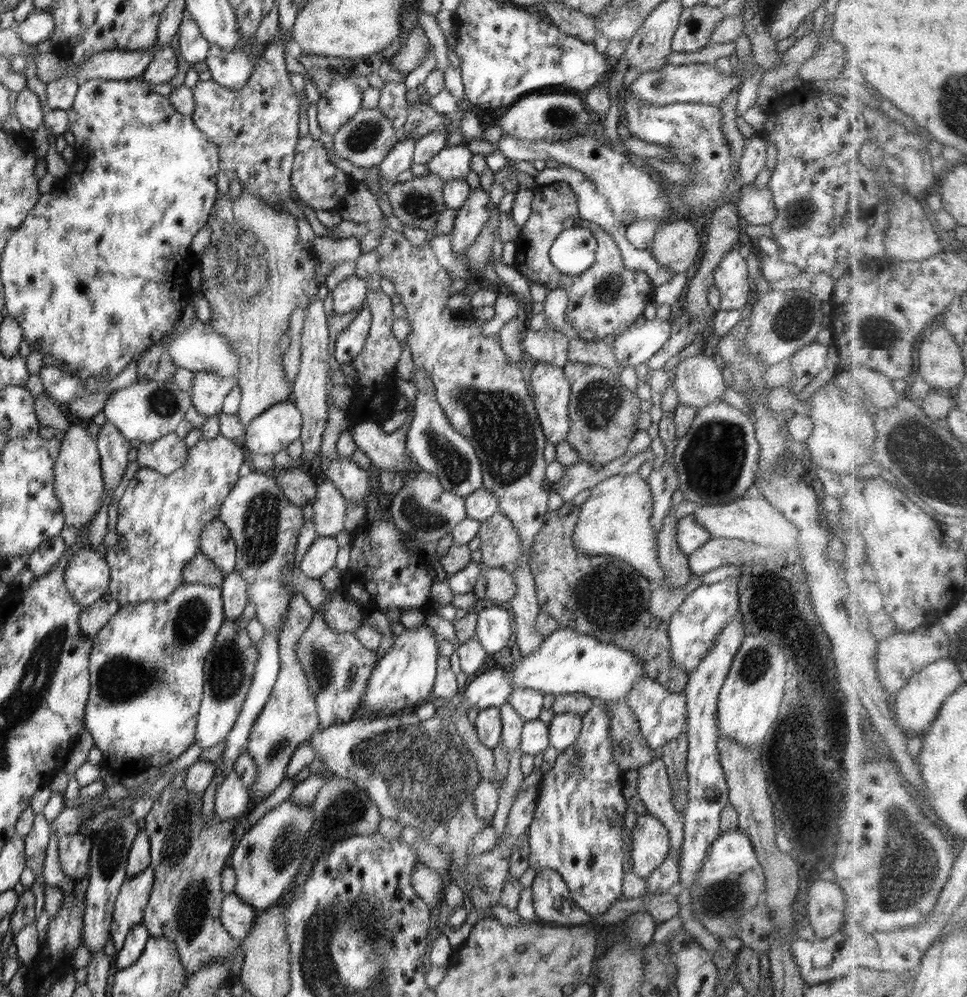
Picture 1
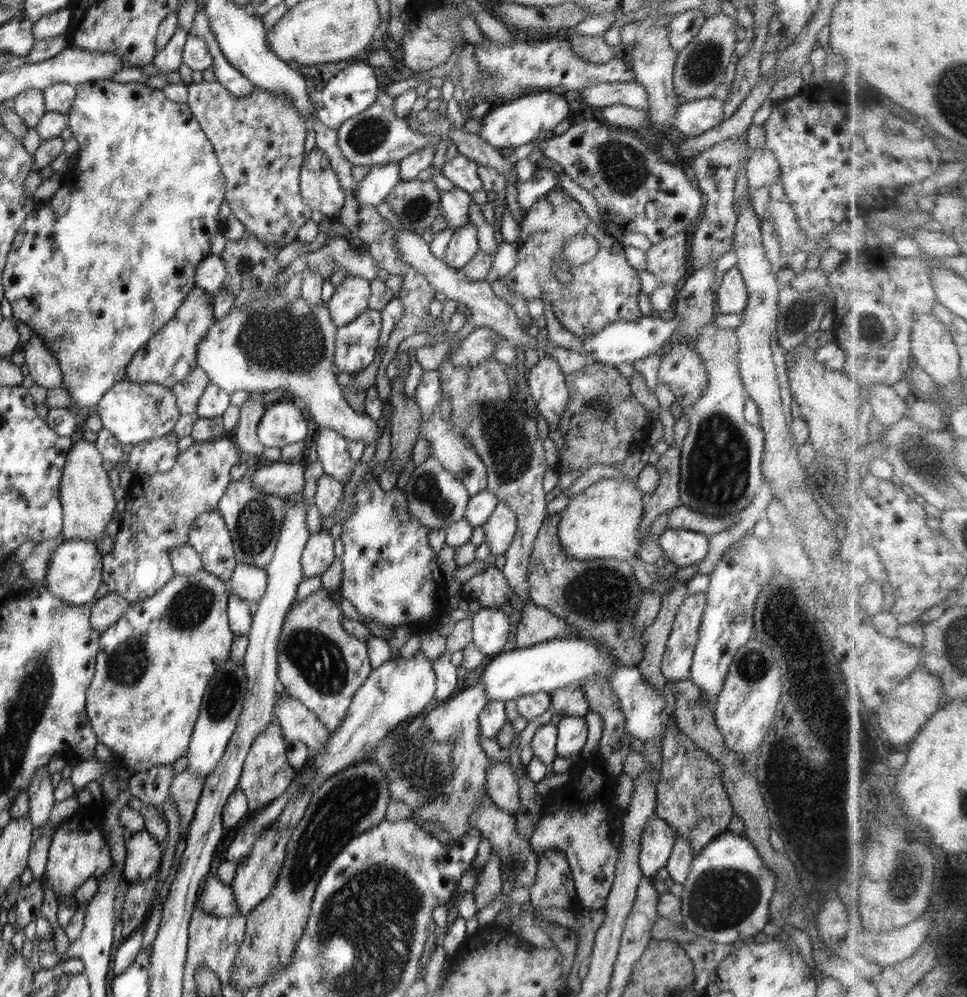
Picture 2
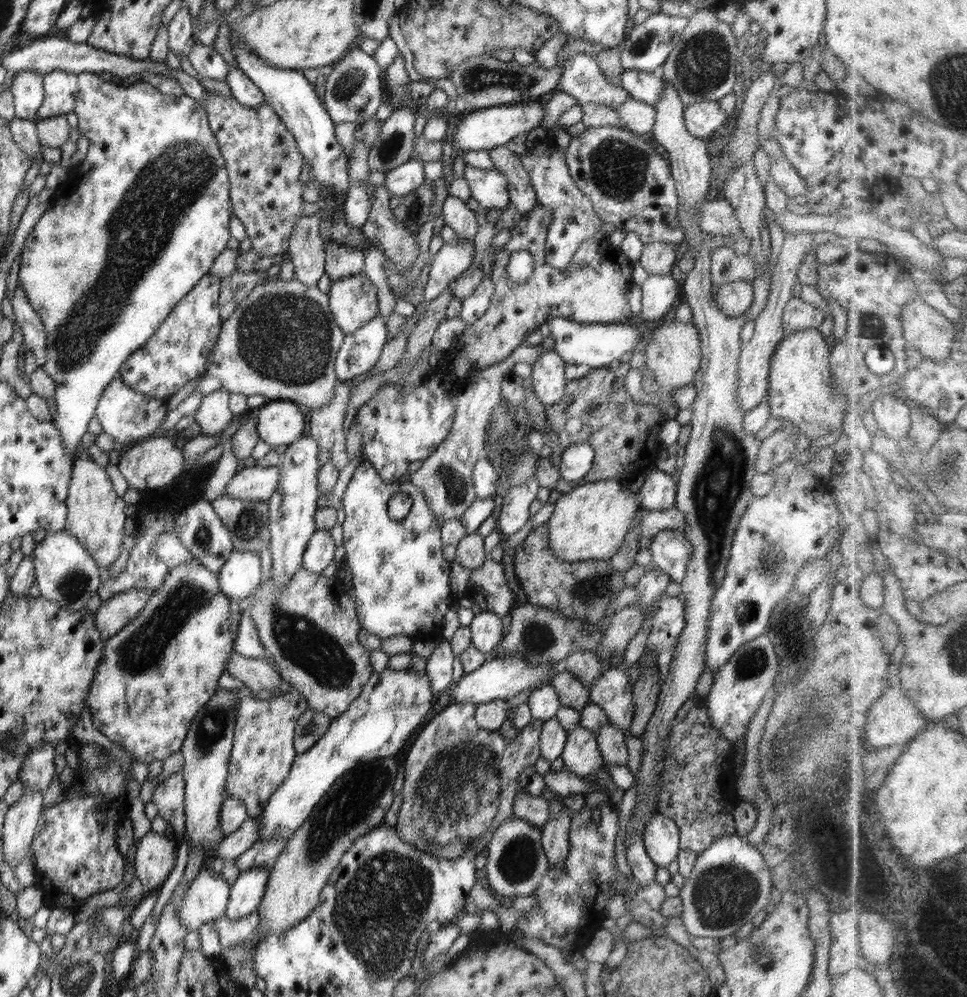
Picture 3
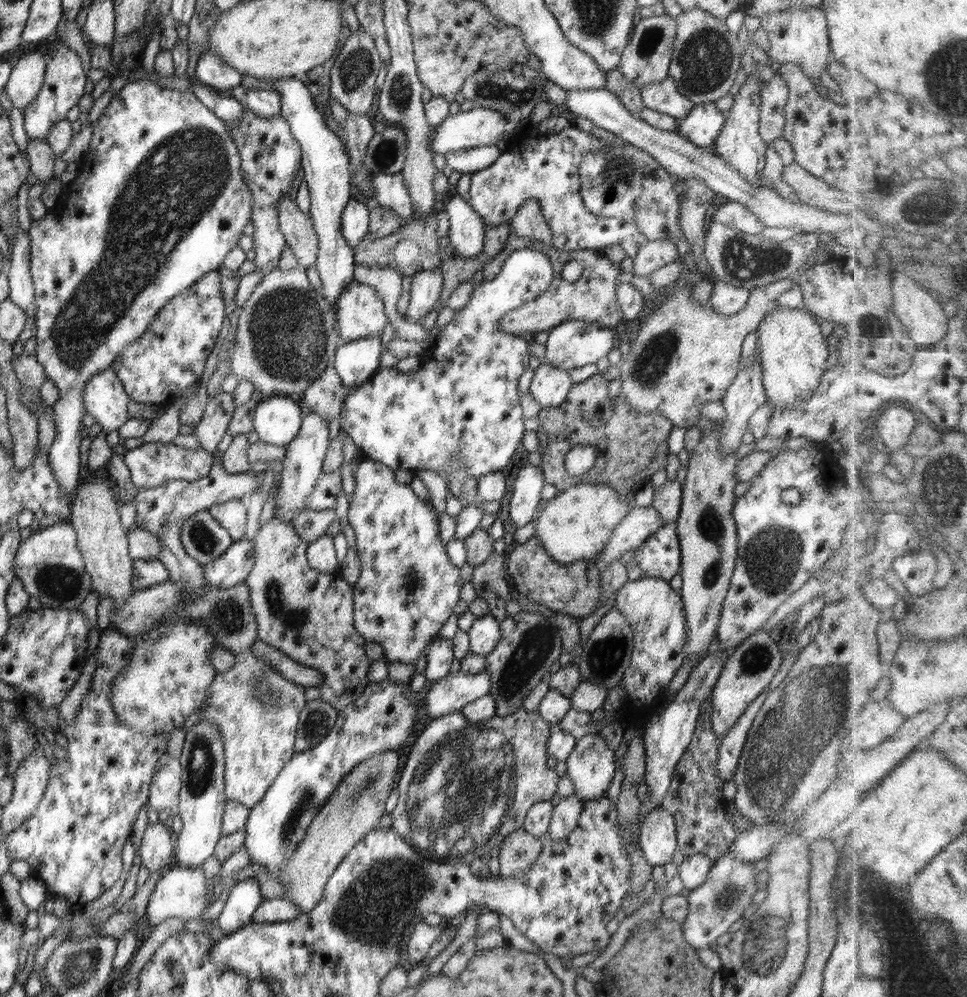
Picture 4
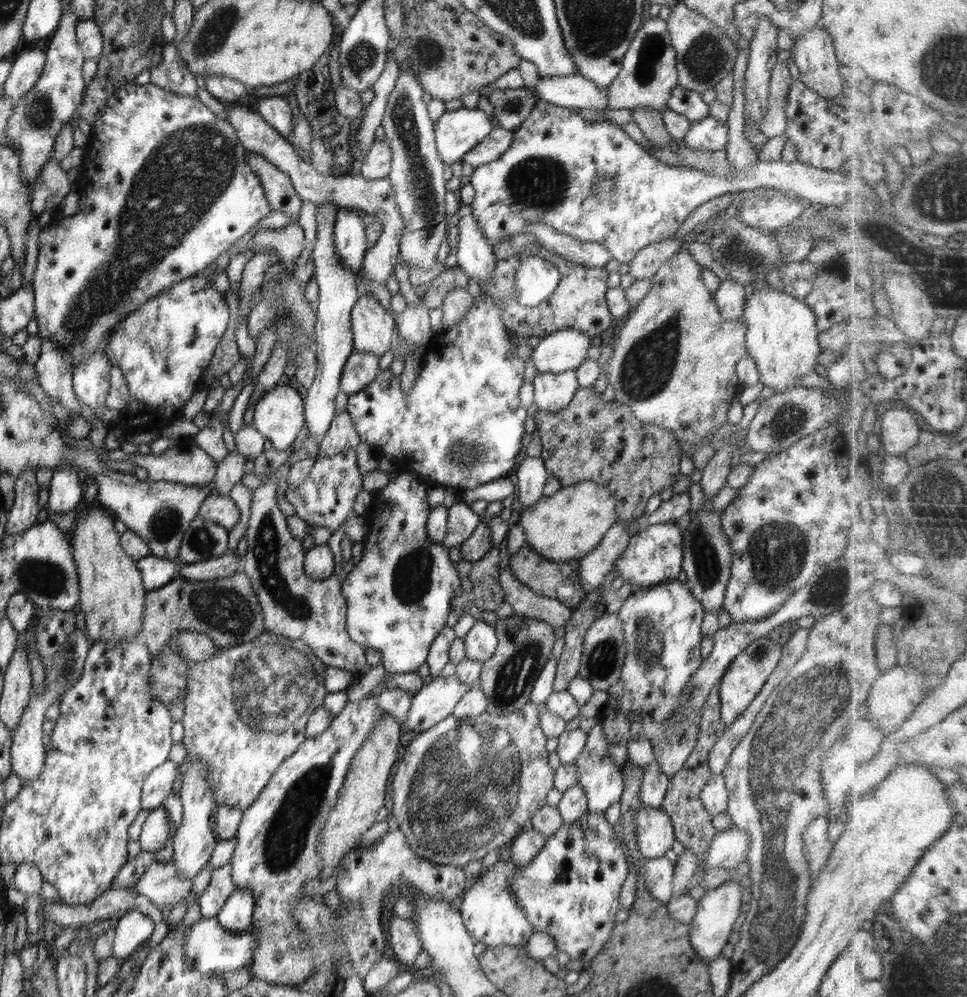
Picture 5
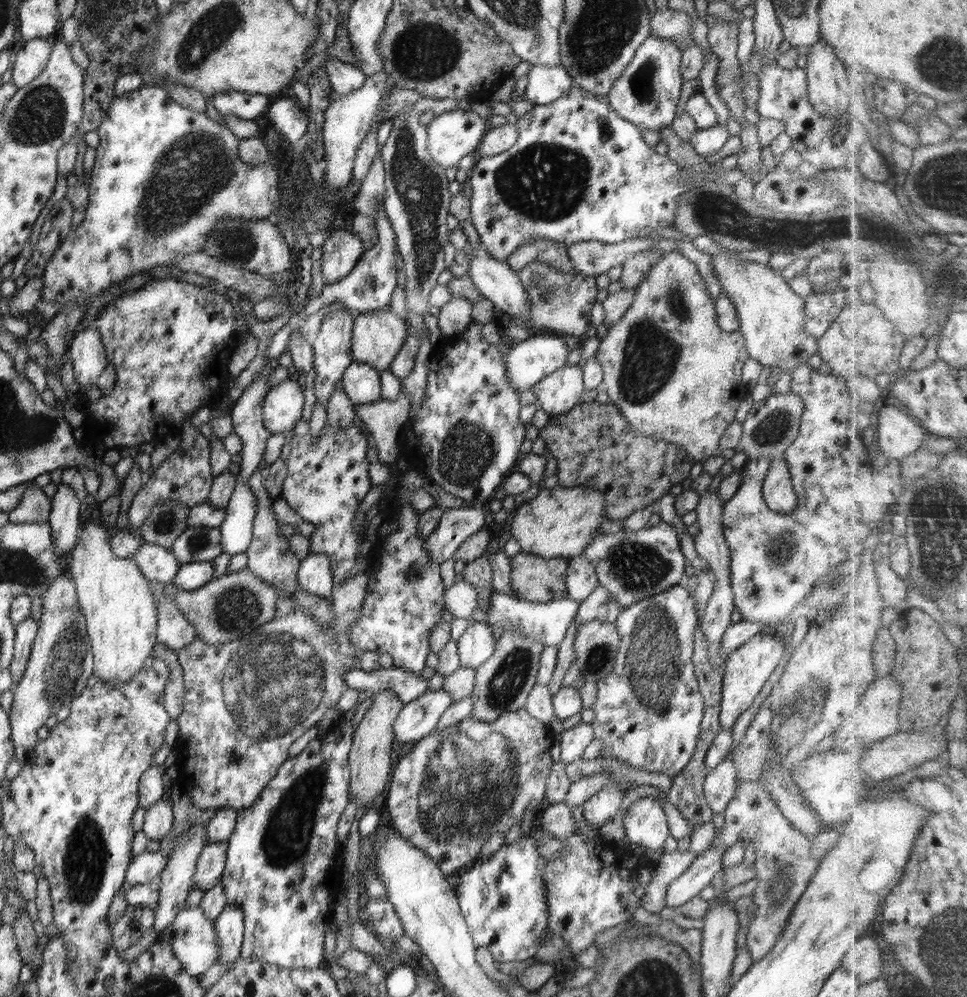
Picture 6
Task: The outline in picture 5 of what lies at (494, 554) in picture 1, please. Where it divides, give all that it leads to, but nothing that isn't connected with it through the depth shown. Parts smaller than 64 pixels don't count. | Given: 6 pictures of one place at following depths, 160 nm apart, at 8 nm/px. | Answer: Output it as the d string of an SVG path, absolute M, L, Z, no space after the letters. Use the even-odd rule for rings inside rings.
M538 454L535 458L526 457L516 470L516 494L522 507L532 507L542 499L550 473L546 471L546 465Z

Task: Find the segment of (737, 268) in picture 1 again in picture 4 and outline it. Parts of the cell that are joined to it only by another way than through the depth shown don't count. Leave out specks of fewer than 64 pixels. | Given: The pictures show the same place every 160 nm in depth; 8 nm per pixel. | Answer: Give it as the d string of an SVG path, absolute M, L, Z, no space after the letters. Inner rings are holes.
M715 281L709 304L714 312L730 316L738 314L747 305L749 297L749 290Z

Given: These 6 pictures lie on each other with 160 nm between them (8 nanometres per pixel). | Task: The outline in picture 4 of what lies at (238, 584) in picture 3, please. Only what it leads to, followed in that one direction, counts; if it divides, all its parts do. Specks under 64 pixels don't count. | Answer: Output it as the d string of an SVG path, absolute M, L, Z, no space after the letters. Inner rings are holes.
M251 540L233 541L230 548L204 565L206 584L219 588L234 587L246 581L255 563L255 546Z

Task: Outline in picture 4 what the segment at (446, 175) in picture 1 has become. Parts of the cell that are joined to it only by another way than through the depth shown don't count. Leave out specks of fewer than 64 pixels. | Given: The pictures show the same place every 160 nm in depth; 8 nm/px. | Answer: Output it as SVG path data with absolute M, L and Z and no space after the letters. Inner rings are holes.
M561 115L552 116L550 118L550 138L548 136L526 136L518 146L512 148L512 152L504 151L492 166L471 173L468 204L483 218L484 224L491 224L495 227L504 223L508 224L524 200L536 199L550 227L552 247L555 250L564 251L564 253L581 249L604 250L618 245L626 252L626 258L634 259L640 247L648 242L647 238L638 230L635 222L592 214L581 198L579 164L586 153L599 149L604 143L606 142L601 138L597 138L591 132L578 129L574 122Z

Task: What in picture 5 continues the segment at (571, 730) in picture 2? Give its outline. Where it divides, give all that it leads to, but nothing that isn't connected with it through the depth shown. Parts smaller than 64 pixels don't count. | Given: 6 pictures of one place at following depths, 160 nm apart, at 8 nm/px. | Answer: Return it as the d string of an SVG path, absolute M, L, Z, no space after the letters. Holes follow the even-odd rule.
M597 718L594 727L588 732L584 750L573 762L577 766L577 784L584 791L587 798L588 813L604 814L612 804L619 802L624 790L622 767L616 765L608 753L608 739L605 738L603 728Z

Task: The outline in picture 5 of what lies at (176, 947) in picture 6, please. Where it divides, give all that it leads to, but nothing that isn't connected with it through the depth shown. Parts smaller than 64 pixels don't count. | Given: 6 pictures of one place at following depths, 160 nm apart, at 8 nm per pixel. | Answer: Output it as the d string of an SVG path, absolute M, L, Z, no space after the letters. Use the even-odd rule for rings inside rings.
M216 917L201 918L194 926L188 927L184 937L184 956L190 970L206 975L222 975L246 968L254 957L256 934L252 930L238 936L226 932Z

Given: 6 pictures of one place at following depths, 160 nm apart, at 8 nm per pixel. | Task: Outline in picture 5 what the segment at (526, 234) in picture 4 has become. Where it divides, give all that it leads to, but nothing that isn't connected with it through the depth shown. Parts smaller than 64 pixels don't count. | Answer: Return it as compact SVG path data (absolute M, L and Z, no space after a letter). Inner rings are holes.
M541 222L526 224L522 233L535 236L545 250L571 260L574 264L592 268L605 267L612 259L612 254L602 244L575 239Z

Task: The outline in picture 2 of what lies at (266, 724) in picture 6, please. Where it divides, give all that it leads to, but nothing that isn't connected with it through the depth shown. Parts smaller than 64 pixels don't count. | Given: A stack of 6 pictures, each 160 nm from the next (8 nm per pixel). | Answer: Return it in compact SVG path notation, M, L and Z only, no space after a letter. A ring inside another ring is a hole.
M276 716L264 730L264 733L258 735L258 738L252 743L245 758L237 786L246 795L251 814L264 809L274 799L284 794L292 779L296 776L297 771L287 763L286 751L288 744L282 736L282 728L280 722L277 722Z

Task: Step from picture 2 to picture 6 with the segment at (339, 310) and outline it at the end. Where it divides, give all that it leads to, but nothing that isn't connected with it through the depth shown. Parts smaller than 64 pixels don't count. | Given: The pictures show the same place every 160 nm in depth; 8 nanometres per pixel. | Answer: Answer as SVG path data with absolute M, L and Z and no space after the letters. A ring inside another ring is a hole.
M390 308L358 313L353 320L351 353L354 361L370 364L378 372L389 369L407 335L408 323Z

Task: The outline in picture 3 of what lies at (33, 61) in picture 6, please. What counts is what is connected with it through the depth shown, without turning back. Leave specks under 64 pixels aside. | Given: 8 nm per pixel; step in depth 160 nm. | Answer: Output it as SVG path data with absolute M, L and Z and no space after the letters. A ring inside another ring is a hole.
M35 70L17 72L10 91L14 97L15 117L34 121L45 95L43 74Z

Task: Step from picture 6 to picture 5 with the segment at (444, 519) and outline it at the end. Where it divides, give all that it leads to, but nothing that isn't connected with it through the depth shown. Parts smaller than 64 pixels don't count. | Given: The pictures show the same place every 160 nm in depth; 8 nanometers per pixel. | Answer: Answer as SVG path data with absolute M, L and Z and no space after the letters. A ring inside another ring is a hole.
M458 502L447 510L448 531L442 542L448 550L461 545L482 523L480 516L466 503Z

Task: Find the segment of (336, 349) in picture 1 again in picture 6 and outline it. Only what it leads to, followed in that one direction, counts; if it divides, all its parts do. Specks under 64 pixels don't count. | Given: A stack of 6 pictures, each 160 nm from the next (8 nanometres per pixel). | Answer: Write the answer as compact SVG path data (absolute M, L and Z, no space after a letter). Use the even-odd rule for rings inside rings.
M353 360L341 379L344 394L347 394L355 405L382 399L379 372L370 364Z

